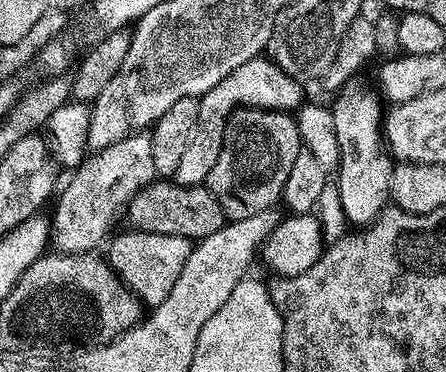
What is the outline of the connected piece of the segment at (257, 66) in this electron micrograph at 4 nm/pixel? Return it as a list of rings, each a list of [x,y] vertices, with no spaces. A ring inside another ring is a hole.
[[[258,56],[247,60],[247,64],[239,64],[239,68],[235,68],[235,72],[223,76],[223,80],[219,80],[219,84],[215,84],[215,88],[202,94],[199,99],[199,120],[193,133],[193,139],[187,144],[187,148],[179,160],[179,168],[175,175],[177,185],[199,186],[205,183],[207,172],[211,172],[215,160],[219,160],[225,121],[236,110],[254,106],[260,110],[293,112],[302,105],[301,90],[303,90],[302,83],[287,76],[287,72],[283,72],[283,68],[279,68],[268,56]]]

